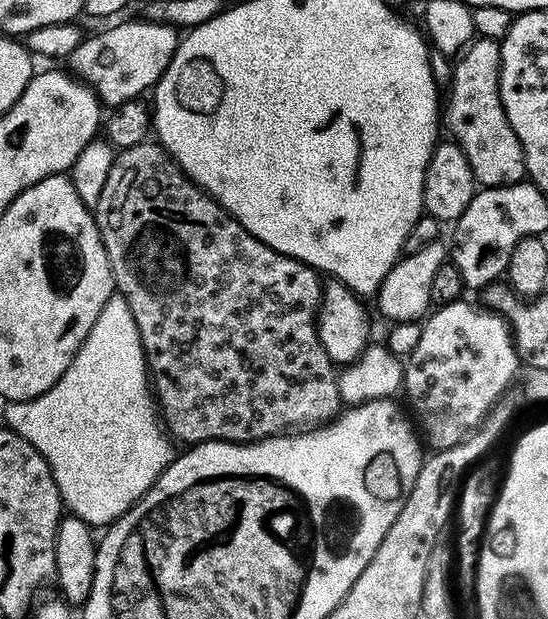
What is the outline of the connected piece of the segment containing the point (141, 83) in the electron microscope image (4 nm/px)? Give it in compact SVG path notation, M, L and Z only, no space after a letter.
M146 18L139 20L127 20L116 28L107 28L100 36L88 35L73 50L69 57L70 71L84 84L90 84L95 89L95 95L99 97L104 105L114 106L124 104L130 100L142 97L143 91L154 89L155 83L163 77L173 54L179 49L181 39L180 29L172 24L153 22Z

